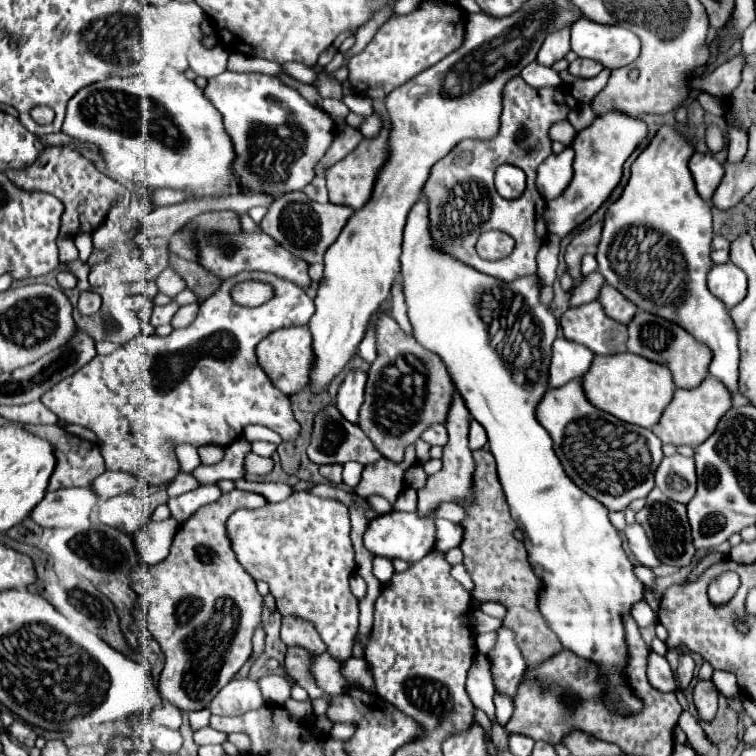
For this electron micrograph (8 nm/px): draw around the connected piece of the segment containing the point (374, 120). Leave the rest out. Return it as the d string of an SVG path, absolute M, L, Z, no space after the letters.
M374 112L371 116L364 120L362 125L359 127L359 130L364 137L373 138L373 136L376 136L377 132L379 132L381 126L383 126L383 123L379 116L377 116Z

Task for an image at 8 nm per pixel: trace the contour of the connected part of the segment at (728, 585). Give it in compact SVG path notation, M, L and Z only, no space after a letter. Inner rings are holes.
M723 572L711 586L709 586L709 600L711 604L727 604L739 588L739 576L735 572Z

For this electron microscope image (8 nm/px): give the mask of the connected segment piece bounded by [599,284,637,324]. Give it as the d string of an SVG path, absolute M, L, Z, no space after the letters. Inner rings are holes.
M605 284L601 288L599 294L599 302L603 304L607 316L611 316L613 320L619 320L621 324L629 324L631 318L637 312L637 306L631 304L625 296L621 296L621 292L617 288L611 288L609 284Z

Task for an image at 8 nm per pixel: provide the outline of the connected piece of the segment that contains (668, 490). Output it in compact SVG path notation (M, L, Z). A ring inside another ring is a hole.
M681 454L663 458L663 462L655 472L655 484L667 498L687 504L695 496L697 486L695 460Z

